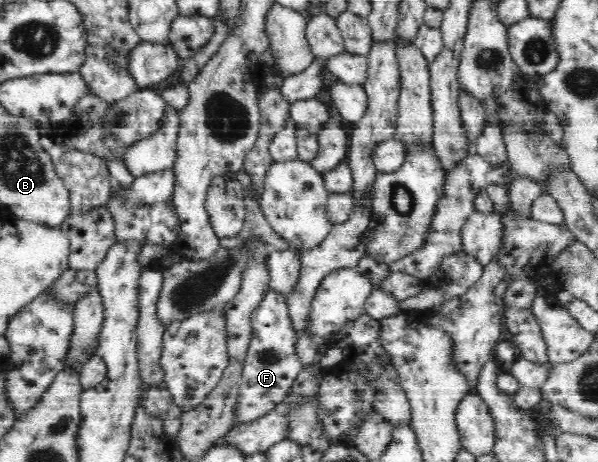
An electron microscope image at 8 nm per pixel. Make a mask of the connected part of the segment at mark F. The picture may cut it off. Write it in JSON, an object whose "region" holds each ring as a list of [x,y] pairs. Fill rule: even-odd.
{"region":[[[269,288],[260,305],[252,312],[251,322],[253,334],[241,375],[235,425],[250,423],[276,409],[276,405],[282,403],[290,393],[303,368],[295,354],[297,336],[289,316],[287,297],[282,292]]]}

